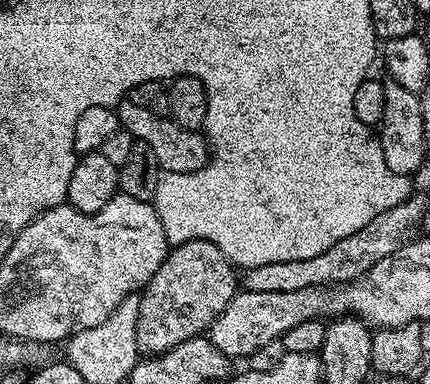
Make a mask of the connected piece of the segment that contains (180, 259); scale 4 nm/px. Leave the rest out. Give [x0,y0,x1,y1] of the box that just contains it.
[137,240,237,356]

